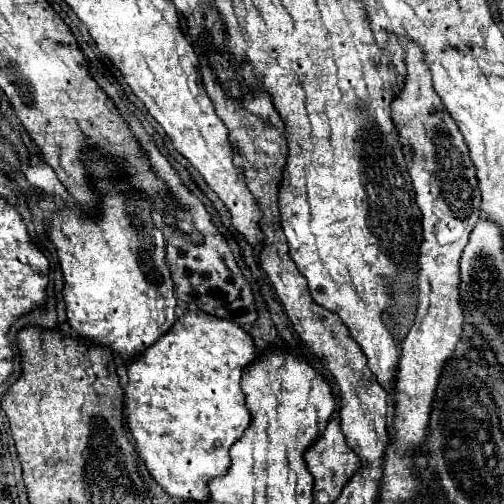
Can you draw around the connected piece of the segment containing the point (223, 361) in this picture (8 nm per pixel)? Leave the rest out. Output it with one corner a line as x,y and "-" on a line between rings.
197,310
187,314
187,318
177,320
163,338
159,338
153,346
141,352
141,356
133,358
127,364
127,428
149,474
173,498
179,498
183,502
207,502
209,480
227,474
231,466
229,448
243,436
245,428
251,424
251,414
245,406
245,394
241,390
241,374
249,364
257,360
259,352
249,332
245,332
231,320
223,320

